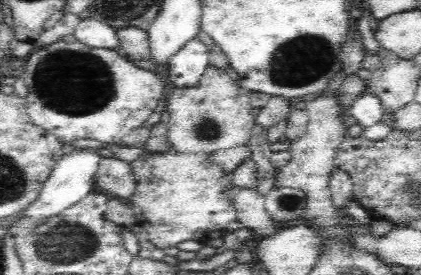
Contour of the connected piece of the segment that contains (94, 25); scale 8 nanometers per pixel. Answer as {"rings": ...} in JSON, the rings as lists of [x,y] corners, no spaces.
{"rings":[[[96,19],[82,21],[74,31],[76,43],[88,45],[90,49],[112,49],[120,53],[122,43],[118,41],[118,31],[108,27],[106,23],[100,23]]]}

